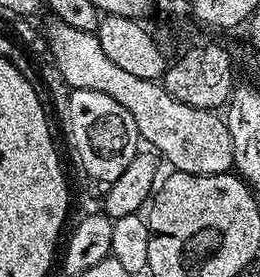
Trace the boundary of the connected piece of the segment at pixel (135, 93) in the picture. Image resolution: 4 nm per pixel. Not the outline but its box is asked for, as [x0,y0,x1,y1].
[45,19,233,176]

